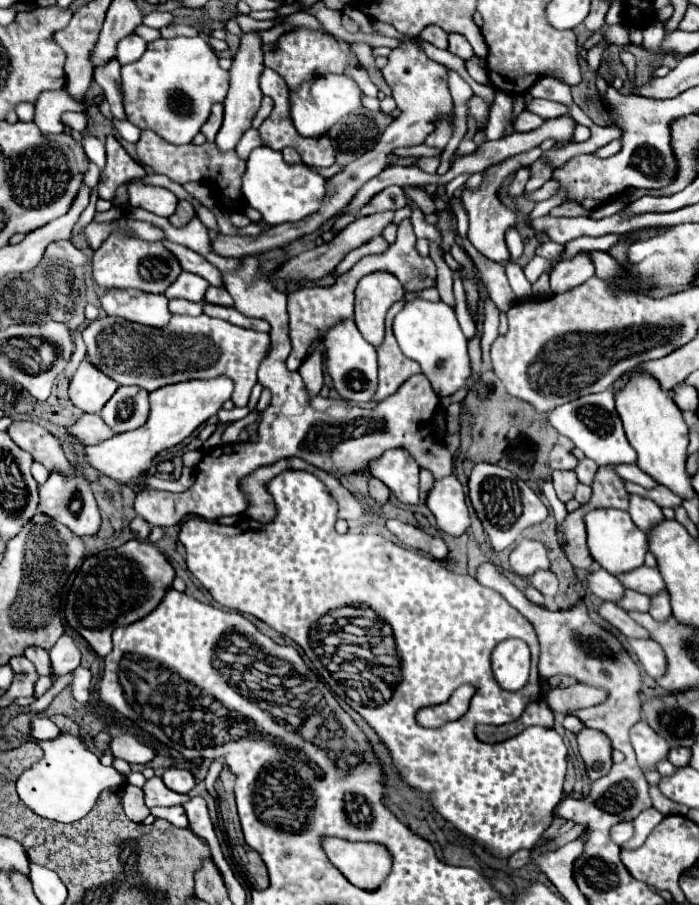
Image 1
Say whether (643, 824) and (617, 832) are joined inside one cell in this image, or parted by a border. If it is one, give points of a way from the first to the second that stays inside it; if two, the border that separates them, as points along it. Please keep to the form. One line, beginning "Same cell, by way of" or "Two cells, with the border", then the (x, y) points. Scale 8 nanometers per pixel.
Two cells, with the border (621, 846), (623, 844), (626, 844), (634, 836), (634, 826), (632, 825), (632, 822)

